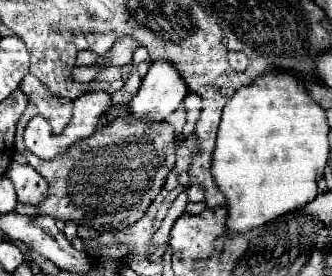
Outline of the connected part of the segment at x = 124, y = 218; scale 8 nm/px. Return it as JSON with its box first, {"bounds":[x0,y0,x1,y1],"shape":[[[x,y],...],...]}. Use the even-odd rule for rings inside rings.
{"bounds":[16,74,176,230],"shape":[[[32,74],[22,80],[22,90],[28,96],[28,108],[18,122],[16,150],[28,158],[28,164],[40,172],[40,176],[50,176],[50,190],[44,204],[18,204],[16,212],[26,216],[48,214],[52,218],[64,222],[74,220],[96,230],[120,230],[142,220],[176,164],[174,128],[168,122],[136,120],[126,106],[112,106],[108,112],[104,112],[104,116],[100,116],[92,136],[72,144],[64,156],[42,160],[30,154],[24,146],[26,122],[30,122],[34,116],[42,116],[52,122],[52,132],[60,134],[66,122],[70,122],[72,102],[68,98],[52,96],[52,92],[48,92],[48,88]]]}

